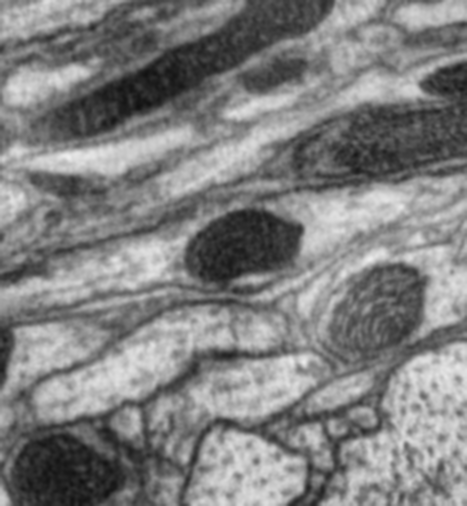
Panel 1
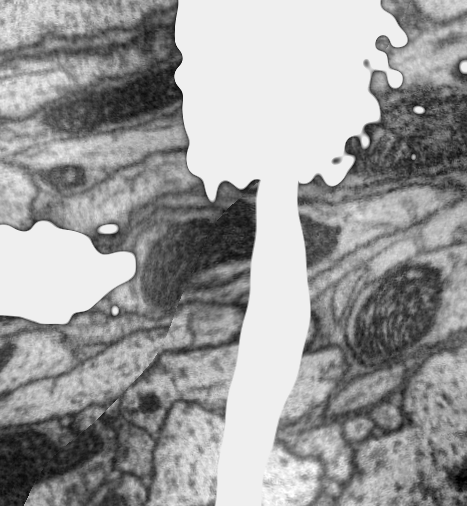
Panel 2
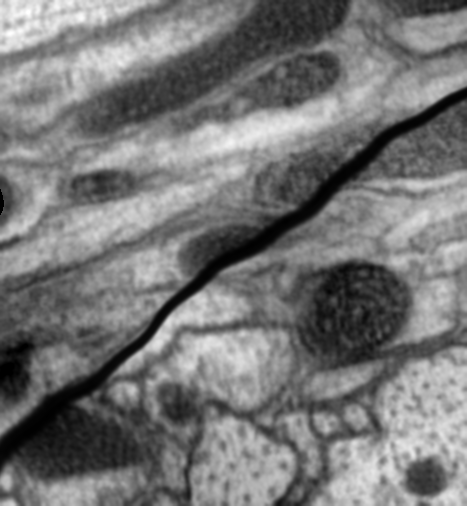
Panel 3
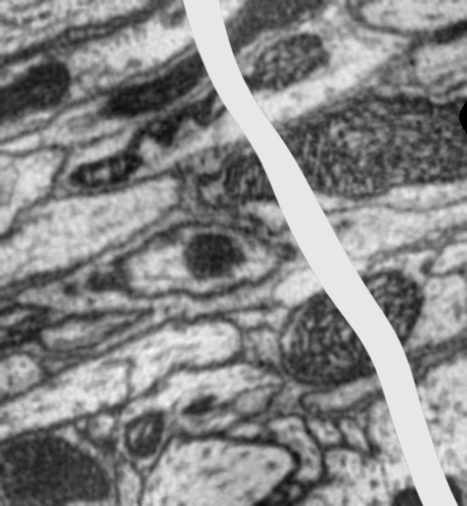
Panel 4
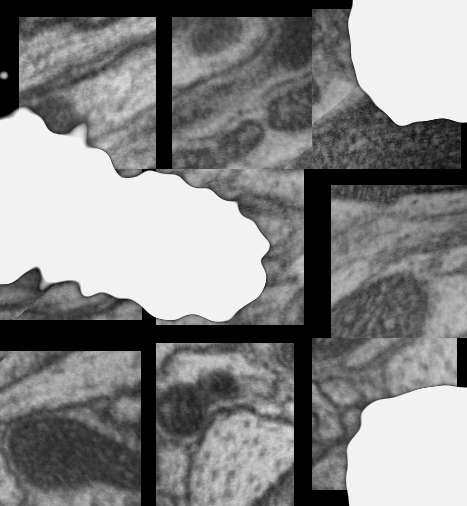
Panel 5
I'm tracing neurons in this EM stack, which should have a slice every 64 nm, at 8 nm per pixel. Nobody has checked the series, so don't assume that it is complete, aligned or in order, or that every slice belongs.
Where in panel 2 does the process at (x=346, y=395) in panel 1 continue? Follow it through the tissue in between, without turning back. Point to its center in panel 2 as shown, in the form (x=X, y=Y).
(x=364, y=392)

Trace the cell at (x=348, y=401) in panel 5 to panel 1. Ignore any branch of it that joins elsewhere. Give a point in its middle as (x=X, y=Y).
(x=336, y=430)

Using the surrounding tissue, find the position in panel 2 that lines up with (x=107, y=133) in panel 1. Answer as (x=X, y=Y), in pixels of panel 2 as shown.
(x=87, y=132)

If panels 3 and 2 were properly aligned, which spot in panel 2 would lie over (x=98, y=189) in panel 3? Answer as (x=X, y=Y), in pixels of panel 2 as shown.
(x=78, y=180)

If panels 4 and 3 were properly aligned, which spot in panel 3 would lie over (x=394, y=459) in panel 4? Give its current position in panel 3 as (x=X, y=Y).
(x=404, y=433)

